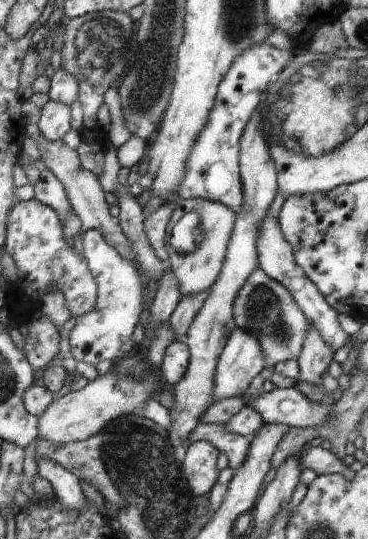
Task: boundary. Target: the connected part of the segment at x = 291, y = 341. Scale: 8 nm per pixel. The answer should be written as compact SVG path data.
M258 266L247 277L247 283L238 290L232 304L234 323L259 340L265 359L265 367L278 365L299 356L308 327L308 318L296 305L291 294L277 281L267 276Z

